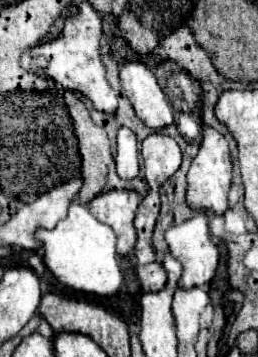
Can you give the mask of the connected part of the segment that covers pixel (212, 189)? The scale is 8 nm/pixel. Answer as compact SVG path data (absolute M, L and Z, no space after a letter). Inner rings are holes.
M203 129L203 143L199 147L197 157L193 159L189 173L187 173L187 205L195 211L213 211L215 215L223 215L227 211L227 195L231 189L231 173L233 173L233 163L231 163L231 153L227 147L225 137L211 129Z

